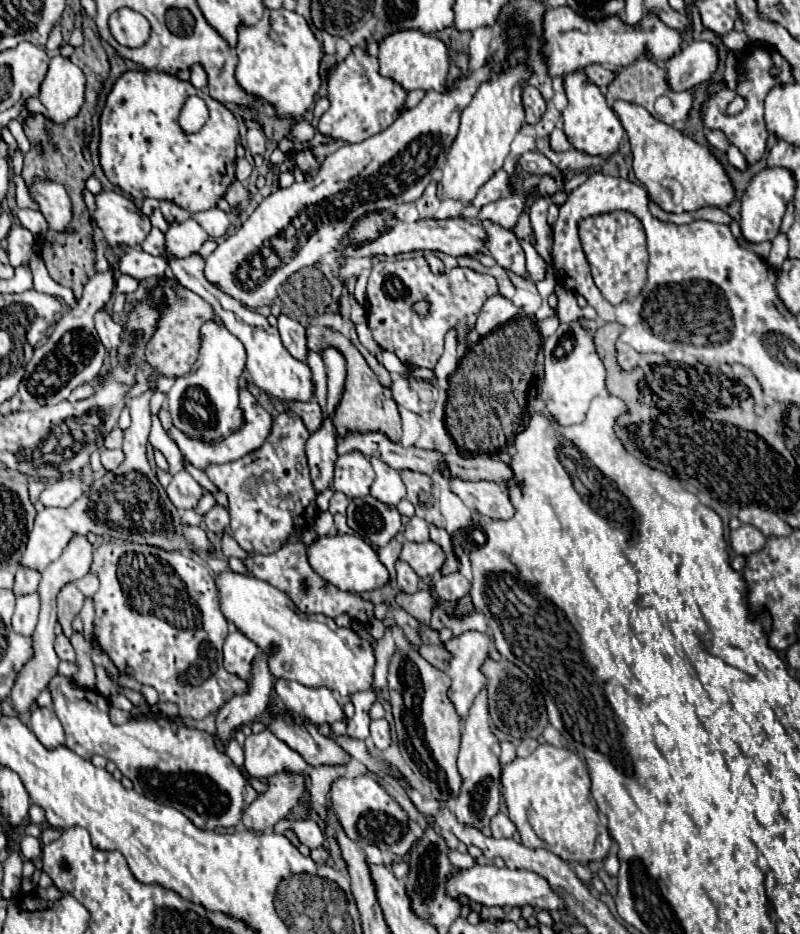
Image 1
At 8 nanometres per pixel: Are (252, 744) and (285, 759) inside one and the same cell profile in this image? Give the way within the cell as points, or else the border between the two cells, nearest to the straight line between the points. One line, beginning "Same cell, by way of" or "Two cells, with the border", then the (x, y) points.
Same cell, by way of (263, 764)

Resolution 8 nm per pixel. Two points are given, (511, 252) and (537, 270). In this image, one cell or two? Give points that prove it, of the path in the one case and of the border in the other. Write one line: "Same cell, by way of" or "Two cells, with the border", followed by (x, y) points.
Two cells, with the border (519, 239), (519, 242), (521, 243), (521, 246), (523, 247), (526, 256), (526, 267), (528, 268), (531, 280)

